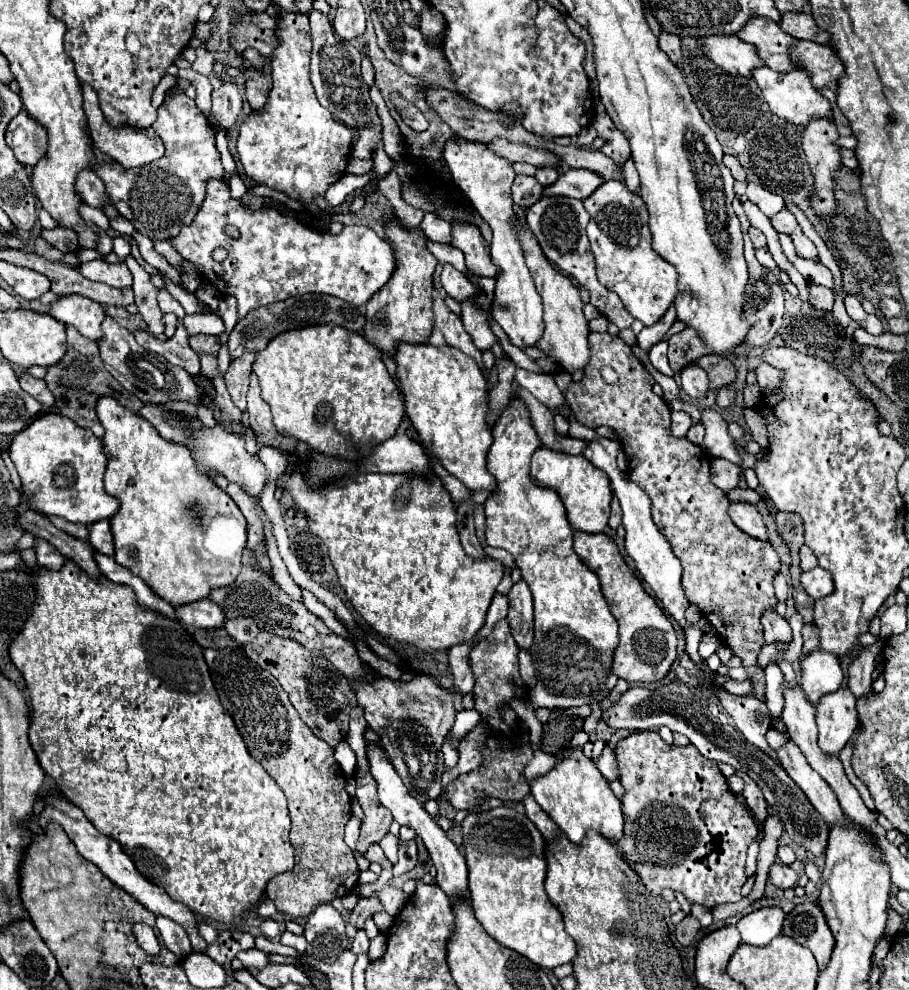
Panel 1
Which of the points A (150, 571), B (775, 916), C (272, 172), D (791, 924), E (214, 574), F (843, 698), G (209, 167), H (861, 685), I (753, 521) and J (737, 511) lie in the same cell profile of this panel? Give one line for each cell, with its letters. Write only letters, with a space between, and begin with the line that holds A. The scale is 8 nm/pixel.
A E
B
C
D
F
G
H
I J

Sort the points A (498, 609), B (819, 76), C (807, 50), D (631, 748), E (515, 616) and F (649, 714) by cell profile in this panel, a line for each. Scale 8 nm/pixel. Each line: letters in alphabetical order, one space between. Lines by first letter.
A
B C
D
E
F

